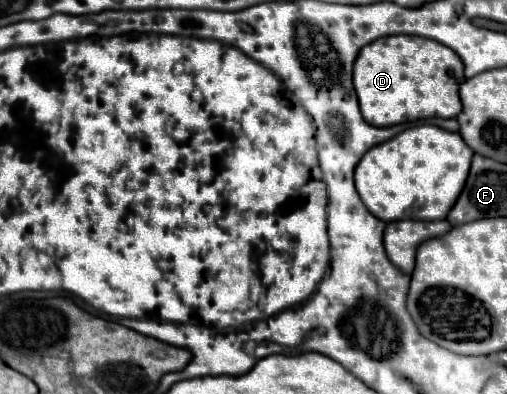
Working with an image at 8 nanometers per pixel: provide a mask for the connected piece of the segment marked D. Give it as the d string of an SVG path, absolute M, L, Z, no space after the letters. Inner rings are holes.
M385 36L371 44L367 44L353 66L353 86L359 96L361 114L373 126L393 126L401 122L415 122L425 118L455 118L461 112L459 100L459 84L465 80L463 64L459 56L435 40L419 38L419 36Z

